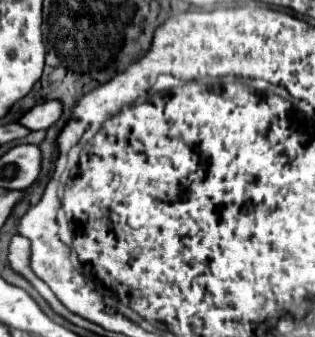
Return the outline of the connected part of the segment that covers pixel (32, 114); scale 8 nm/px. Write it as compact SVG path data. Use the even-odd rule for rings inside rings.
M42 102L30 108L18 120L18 124L22 124L28 130L48 130L48 126L52 126L60 118L60 114L62 114L60 102Z

